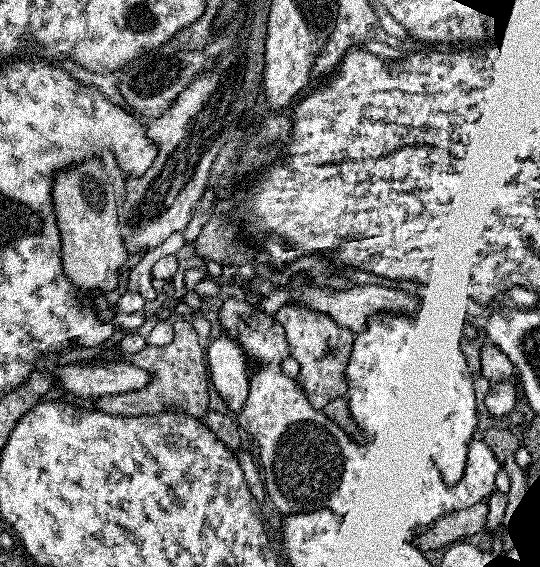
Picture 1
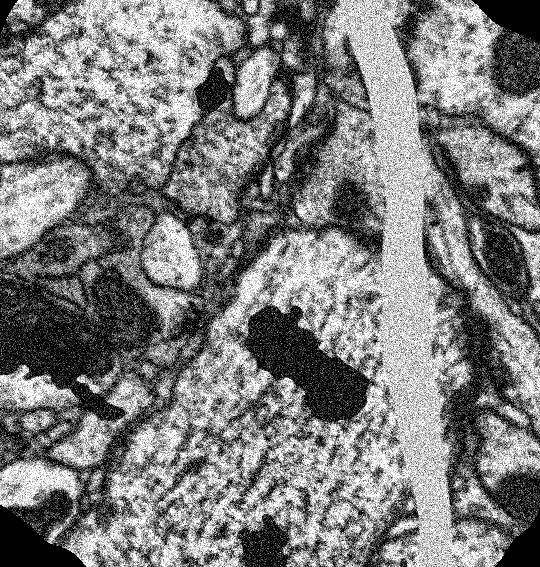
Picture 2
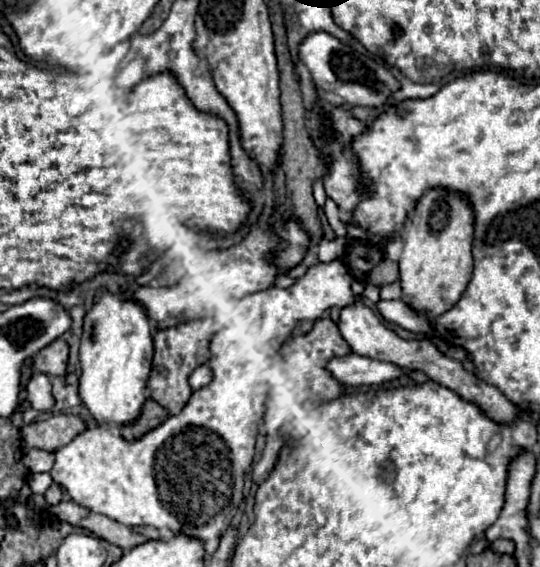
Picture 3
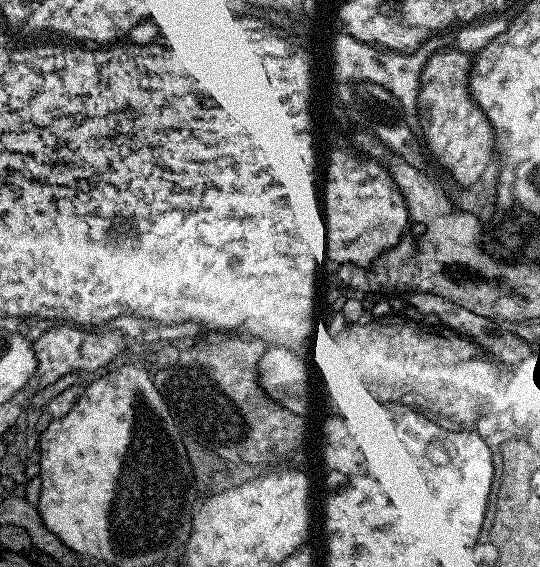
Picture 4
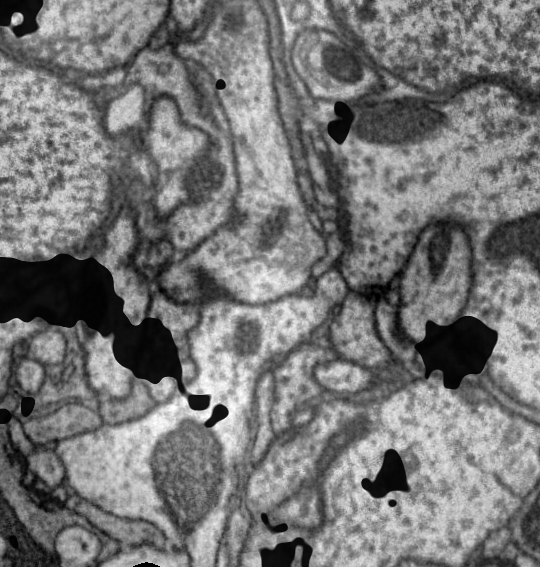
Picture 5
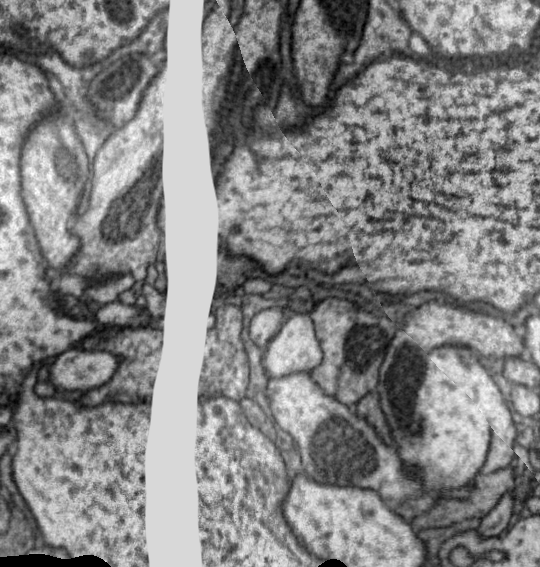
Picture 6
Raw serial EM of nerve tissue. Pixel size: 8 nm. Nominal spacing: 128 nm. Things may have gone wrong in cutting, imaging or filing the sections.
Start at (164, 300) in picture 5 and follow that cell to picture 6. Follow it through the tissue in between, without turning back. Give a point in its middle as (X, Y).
(352, 344)

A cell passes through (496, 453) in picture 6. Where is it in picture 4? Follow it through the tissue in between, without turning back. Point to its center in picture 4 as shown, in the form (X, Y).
(34, 491)

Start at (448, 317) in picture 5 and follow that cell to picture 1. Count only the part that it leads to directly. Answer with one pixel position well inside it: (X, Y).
(85, 204)

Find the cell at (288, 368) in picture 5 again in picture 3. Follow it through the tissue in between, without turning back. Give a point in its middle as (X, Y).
(305, 357)

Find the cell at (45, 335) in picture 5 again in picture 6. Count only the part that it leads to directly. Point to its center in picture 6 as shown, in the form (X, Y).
(521, 370)

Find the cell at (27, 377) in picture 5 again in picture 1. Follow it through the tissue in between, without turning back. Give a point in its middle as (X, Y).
(500, 400)

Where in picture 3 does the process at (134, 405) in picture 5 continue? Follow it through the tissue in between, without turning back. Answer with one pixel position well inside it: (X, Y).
(153, 415)

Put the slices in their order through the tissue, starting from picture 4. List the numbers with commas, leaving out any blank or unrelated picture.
4, 2, 6, 1, 3, 5

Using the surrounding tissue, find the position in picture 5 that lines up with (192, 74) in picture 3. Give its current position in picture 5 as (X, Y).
(197, 81)

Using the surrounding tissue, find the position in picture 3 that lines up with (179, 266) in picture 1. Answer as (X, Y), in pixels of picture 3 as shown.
(349, 271)

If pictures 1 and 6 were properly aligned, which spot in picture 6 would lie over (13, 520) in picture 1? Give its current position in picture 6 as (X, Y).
(26, 508)

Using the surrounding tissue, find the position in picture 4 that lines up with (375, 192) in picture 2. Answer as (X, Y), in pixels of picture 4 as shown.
(392, 215)

